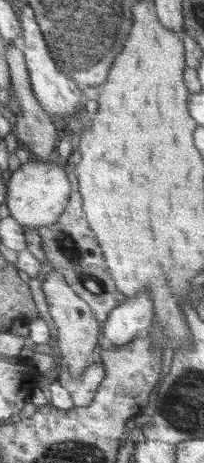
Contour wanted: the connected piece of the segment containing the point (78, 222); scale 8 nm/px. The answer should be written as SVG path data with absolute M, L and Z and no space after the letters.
M68 163L68 167L68 175L72 175L72 183L76 183L76 193L70 195L70 201L55 224L38 226L36 230L41 237L41 246L46 259L50 261L53 269L64 275L68 285L90 306L94 317L102 324L107 320L108 314L126 301L127 297L115 286L104 259L103 248L100 247L83 210L83 196L78 189L74 165Z

